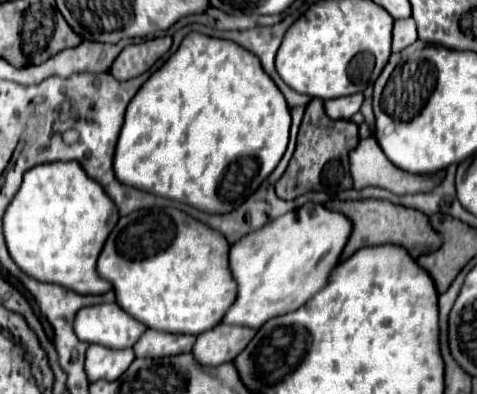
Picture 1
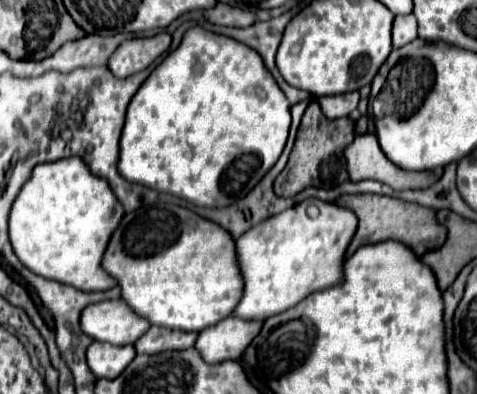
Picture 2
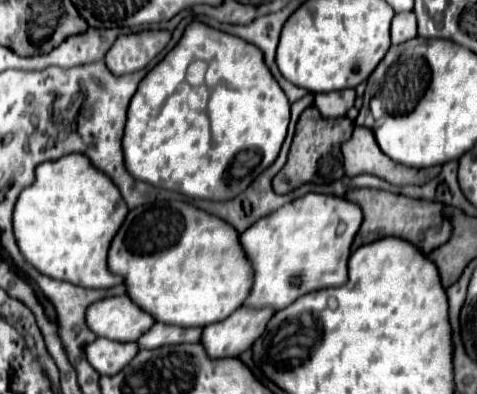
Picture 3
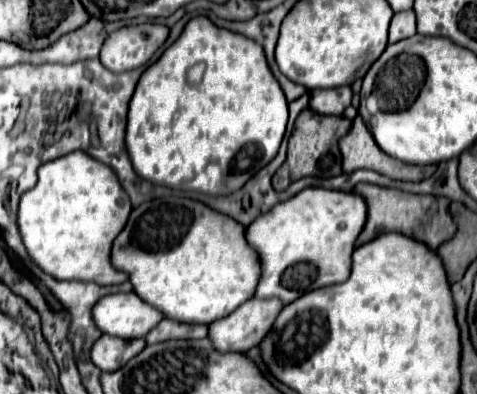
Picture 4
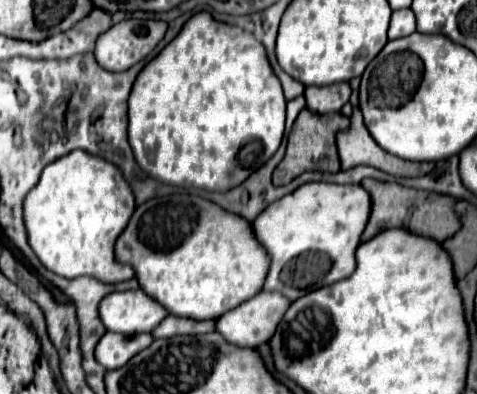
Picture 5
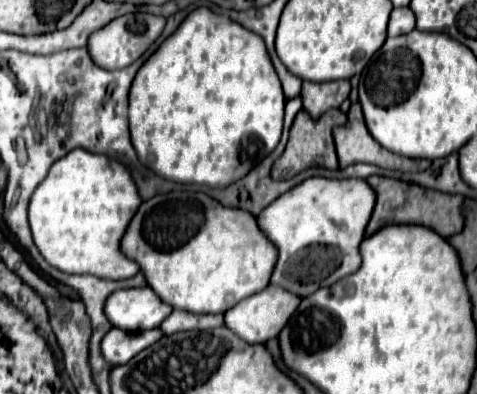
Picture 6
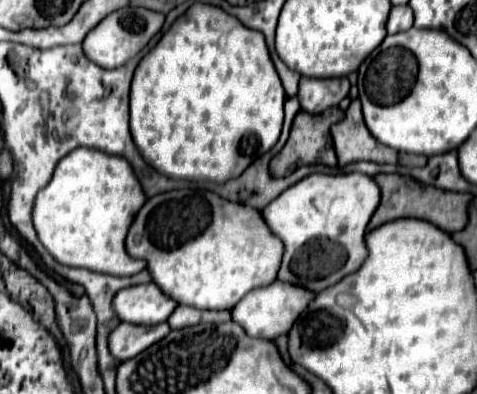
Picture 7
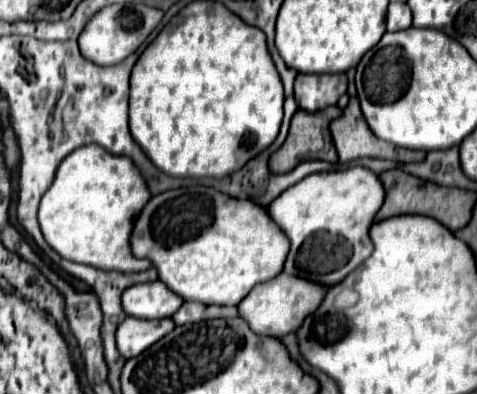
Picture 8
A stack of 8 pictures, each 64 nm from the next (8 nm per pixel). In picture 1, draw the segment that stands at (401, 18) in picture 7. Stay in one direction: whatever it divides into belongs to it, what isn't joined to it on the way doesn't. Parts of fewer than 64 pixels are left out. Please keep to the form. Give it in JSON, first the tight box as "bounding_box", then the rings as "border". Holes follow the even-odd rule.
{"bounding_box":[392,18,418,52],"border":[[[404,18],[404,20],[394,22],[392,52],[402,52],[404,48],[414,44],[416,40],[418,40],[418,34],[416,34],[416,24],[412,18]]]}

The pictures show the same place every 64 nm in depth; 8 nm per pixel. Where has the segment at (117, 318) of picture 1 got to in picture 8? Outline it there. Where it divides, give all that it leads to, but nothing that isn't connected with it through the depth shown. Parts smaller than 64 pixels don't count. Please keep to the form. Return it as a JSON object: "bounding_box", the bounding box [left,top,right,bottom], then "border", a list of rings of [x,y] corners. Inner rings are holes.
{"bounding_box":[122,280,182,320],"border":[[[160,280],[136,284],[122,292],[122,310],[140,320],[162,320],[170,318],[182,304],[180,296],[168,292]]]}

